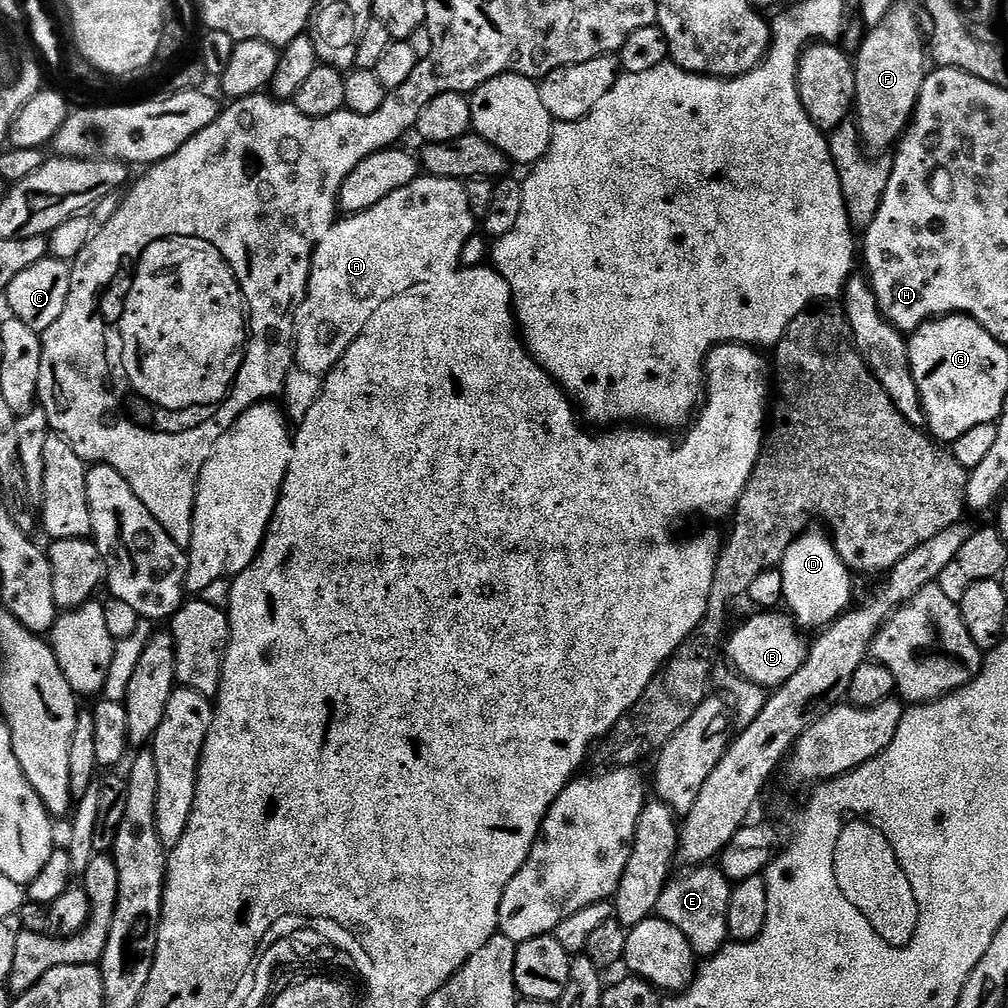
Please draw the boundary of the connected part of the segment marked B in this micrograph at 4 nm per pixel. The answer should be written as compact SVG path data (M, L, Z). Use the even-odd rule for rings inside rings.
M760 610L756 614L727 633L728 660L732 663L731 671L739 679L748 680L765 690L775 690L802 670L810 644L799 636L801 633L794 627L791 615L780 610Z

